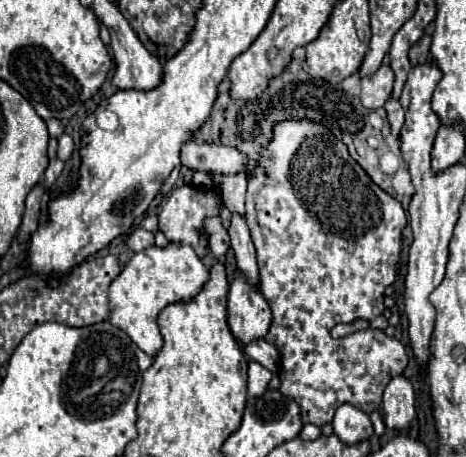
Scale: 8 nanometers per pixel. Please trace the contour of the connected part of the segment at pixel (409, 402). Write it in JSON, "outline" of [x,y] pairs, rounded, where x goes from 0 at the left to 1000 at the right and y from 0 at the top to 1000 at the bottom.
{"outline":[[[869,823],[843,827],[822,858],[822,923],[835,941],[865,941],[891,915],[891,858]]]}

